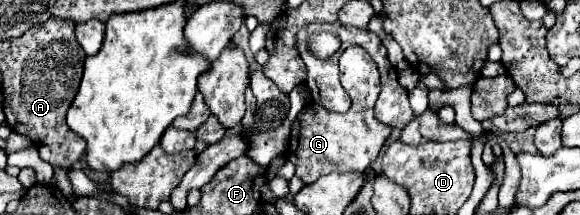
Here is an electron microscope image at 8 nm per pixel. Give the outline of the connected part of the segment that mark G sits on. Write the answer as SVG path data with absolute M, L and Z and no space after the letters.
M349 46L339 58L339 68L341 84L345 89L351 89L351 108L345 114L339 114L325 110L319 104L307 104L291 124L291 138L285 156L297 166L295 176L305 184L331 172L363 172L377 158L391 132L391 128L377 122L373 116L379 72L367 50L361 46Z

